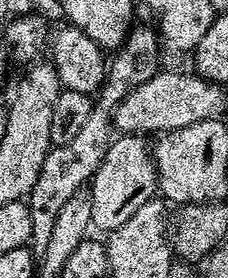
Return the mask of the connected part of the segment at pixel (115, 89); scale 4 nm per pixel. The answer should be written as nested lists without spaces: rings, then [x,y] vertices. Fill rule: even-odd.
[[[132,26],[122,47],[114,52],[115,60],[110,60],[109,74],[103,80],[102,88],[94,100],[89,121],[85,121],[85,129],[80,129],[77,137],[69,141],[69,145],[52,146],[51,152],[45,157],[45,165],[41,165],[37,185],[33,185],[27,203],[29,217],[33,221],[29,246],[36,256],[41,257],[45,253],[49,237],[53,233],[53,224],[57,221],[57,213],[65,209],[65,201],[80,194],[90,184],[97,169],[101,169],[101,161],[105,161],[105,153],[113,138],[113,113],[117,105],[121,105],[124,97],[137,89],[137,85],[145,85],[149,77],[159,74],[159,47],[161,48],[161,35],[154,26]]]

